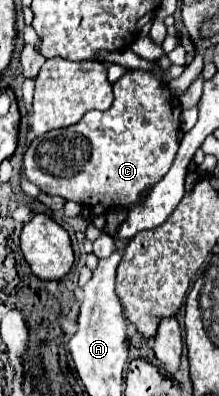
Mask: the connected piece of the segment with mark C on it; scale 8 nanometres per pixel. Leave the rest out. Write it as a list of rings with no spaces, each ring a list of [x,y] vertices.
[[[128,70],[118,82],[114,82],[114,104],[106,112],[90,110],[78,124],[70,128],[50,130],[34,138],[28,144],[28,150],[24,152],[24,174],[30,182],[34,182],[40,188],[40,192],[74,200],[80,206],[138,206],[146,200],[146,196],[162,180],[162,176],[168,174],[176,158],[180,112],[180,100],[168,88],[168,84],[156,80],[146,70]]]

